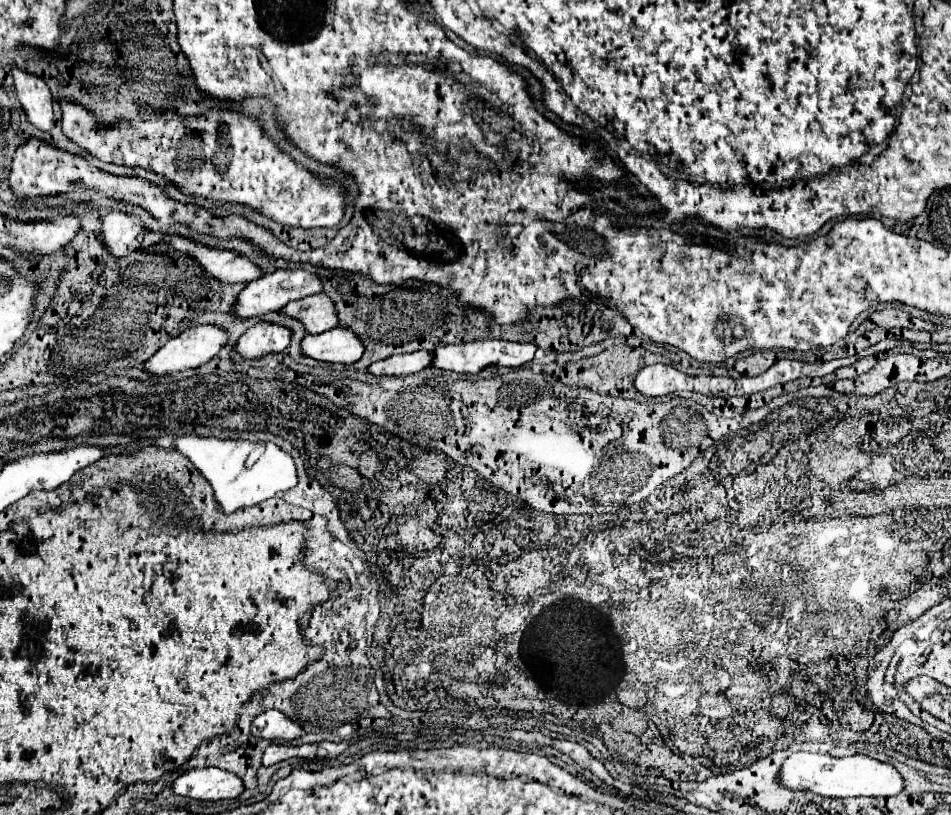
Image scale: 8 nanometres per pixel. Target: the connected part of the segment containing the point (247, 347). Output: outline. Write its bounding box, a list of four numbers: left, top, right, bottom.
[234,322,290,360]

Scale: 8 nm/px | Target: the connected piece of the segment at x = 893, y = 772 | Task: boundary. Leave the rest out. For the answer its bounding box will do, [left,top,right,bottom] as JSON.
[778,752,904,798]

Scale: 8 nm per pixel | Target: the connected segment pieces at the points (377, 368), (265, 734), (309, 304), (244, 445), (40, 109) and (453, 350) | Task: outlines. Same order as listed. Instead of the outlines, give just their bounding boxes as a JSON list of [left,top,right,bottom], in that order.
[[366,352,430,376],[250,710,304,740],[280,294,338,334],[160,434,298,514],[12,68,54,132],[432,340,536,374]]

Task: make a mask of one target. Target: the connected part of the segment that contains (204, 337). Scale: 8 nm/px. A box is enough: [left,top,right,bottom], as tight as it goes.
[144,324,226,376]

